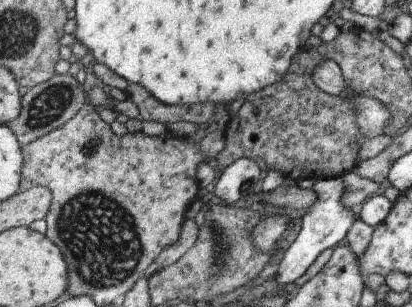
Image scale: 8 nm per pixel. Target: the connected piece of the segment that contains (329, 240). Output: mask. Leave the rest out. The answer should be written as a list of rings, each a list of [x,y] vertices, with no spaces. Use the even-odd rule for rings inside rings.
[[[340,177],[335,179],[319,179],[313,187],[319,193],[319,200],[311,206],[308,212],[302,214],[302,227],[297,239],[286,250],[281,260],[278,260],[279,266],[274,277],[274,282],[282,286],[297,282],[309,268],[311,264],[323,254],[323,250],[331,246],[339,246],[345,243],[345,236],[351,230],[353,222],[357,216],[353,216],[351,210],[343,206],[343,182]]]

